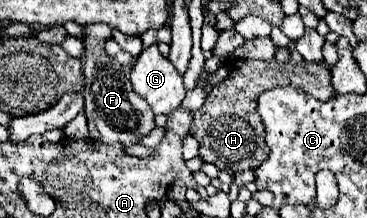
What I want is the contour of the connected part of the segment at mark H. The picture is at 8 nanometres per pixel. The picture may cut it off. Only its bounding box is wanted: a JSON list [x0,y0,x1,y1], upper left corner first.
[190,58,334,172]

